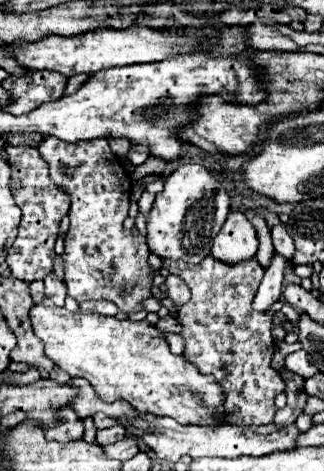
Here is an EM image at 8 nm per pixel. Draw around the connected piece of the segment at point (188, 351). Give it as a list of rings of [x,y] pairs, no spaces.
[[[212,255],[204,257],[198,265],[186,263],[186,261],[174,261],[174,259],[164,259],[162,263],[168,273],[178,275],[188,287],[190,287],[190,301],[180,307],[178,313],[178,323],[182,325],[180,335],[184,337],[184,357],[188,363],[196,365],[202,374],[213,375],[222,385],[224,391],[224,415],[220,417],[222,423],[230,425],[268,425],[274,419],[276,405],[274,397],[284,391],[284,381],[278,371],[272,369],[270,361],[276,349],[276,341],[272,337],[272,319],[268,313],[260,313],[252,309],[252,299],[256,295],[256,289],[260,285],[260,279],[264,275],[262,265],[256,261],[256,257],[248,261],[240,261],[240,265],[228,265],[222,261],[216,261]]]

